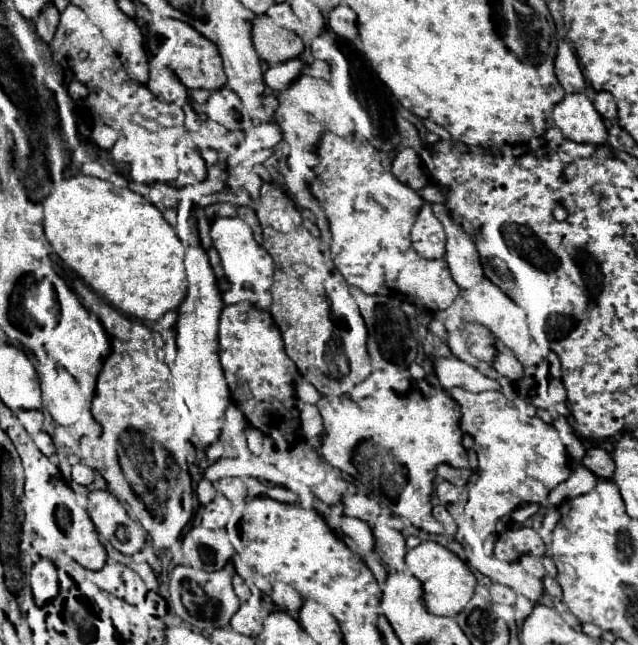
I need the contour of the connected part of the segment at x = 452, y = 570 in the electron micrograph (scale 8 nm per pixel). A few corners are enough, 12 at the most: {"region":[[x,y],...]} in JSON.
{"region":[[435,541],[407,549],[431,615],[455,617],[475,577]]}

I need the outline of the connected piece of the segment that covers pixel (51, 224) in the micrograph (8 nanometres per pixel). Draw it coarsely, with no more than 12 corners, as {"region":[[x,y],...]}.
{"region":[[77,173],[43,209],[55,253],[125,315],[187,293],[183,243],[139,193]]}

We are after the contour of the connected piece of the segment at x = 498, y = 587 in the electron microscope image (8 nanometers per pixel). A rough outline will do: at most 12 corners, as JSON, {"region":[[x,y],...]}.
{"region":[[491,583],[489,593],[497,603],[515,603],[515,591],[503,583]]}

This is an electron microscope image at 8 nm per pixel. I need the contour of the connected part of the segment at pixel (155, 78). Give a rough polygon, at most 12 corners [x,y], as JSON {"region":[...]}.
{"region":[[149,65],[145,85],[161,101],[188,102],[169,69]]}

